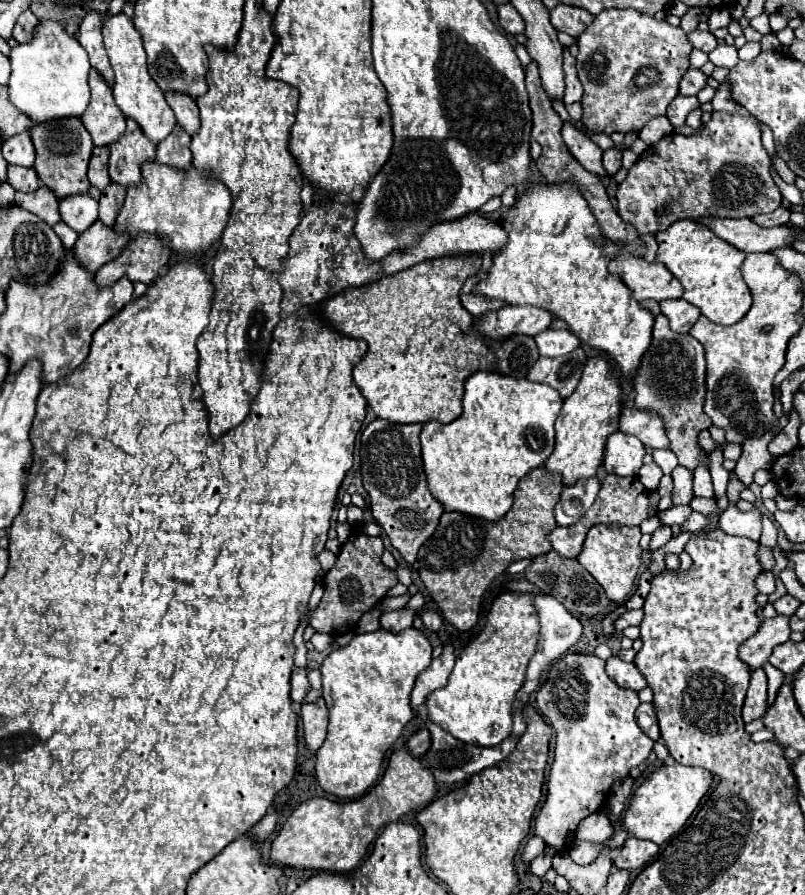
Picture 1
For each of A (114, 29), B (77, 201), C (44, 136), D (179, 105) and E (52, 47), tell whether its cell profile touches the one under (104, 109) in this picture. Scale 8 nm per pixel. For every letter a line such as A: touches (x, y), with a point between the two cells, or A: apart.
A: touches (116, 104)
B: apart
C: touches (87, 131)
D: apart
E: touches (89, 92)

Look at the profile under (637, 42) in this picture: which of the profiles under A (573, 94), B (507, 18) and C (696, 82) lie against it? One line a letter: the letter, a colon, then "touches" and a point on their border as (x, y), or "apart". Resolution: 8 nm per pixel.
A: touches (578, 78)
B: apart
C: touches (681, 78)

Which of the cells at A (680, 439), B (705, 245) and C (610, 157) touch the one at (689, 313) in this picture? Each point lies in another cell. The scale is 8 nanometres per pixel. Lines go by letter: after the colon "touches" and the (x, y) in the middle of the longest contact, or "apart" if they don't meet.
A: touches (670, 324)
B: touches (692, 304)
C: apart

